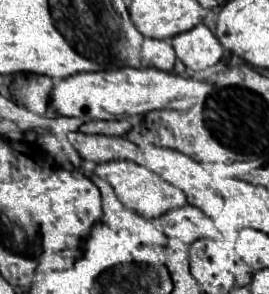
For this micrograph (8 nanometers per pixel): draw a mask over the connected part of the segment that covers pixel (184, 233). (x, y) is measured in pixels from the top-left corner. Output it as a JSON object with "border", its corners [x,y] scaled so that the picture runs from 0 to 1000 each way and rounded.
{"border":[[[699,694],[595,735],[587,762],[625,810],[669,810],[691,830],[736,810],[818,810],[796,755],[743,707]]]}

